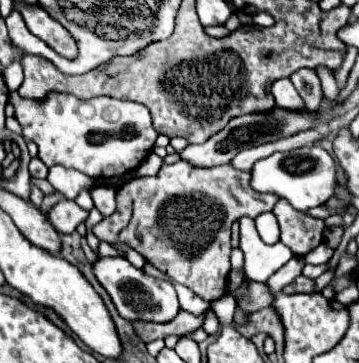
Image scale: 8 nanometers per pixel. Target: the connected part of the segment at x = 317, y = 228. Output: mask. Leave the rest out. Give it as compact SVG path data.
M280 199L272 213L280 225L280 241L294 251L296 257L304 257L310 249L318 247L324 241L326 223L308 213L294 209L286 199Z

